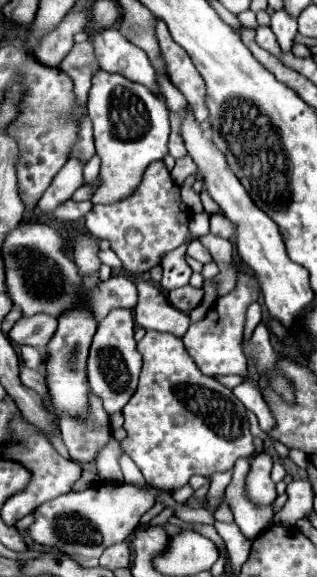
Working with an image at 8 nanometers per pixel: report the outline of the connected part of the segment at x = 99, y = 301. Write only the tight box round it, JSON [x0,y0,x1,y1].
[88,273,138,321]

